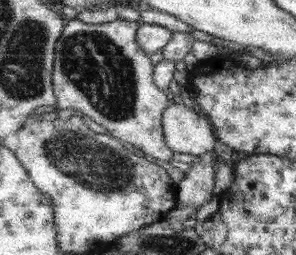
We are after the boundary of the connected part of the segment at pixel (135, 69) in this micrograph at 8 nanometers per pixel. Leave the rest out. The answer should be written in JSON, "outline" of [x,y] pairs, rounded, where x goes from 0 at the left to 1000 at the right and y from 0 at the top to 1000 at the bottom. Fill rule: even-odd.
{"outline":[[[409,75],[304,94],[223,78],[223,110],[186,188],[189,424],[277,439],[345,490],[365,529],[426,573],[466,580],[544,643],[584,627],[591,604],[564,565],[551,502],[551,447],[578,404],[578,369],[547,361],[517,322],[524,251],[459,157],[476,102],[473,86]]]}

